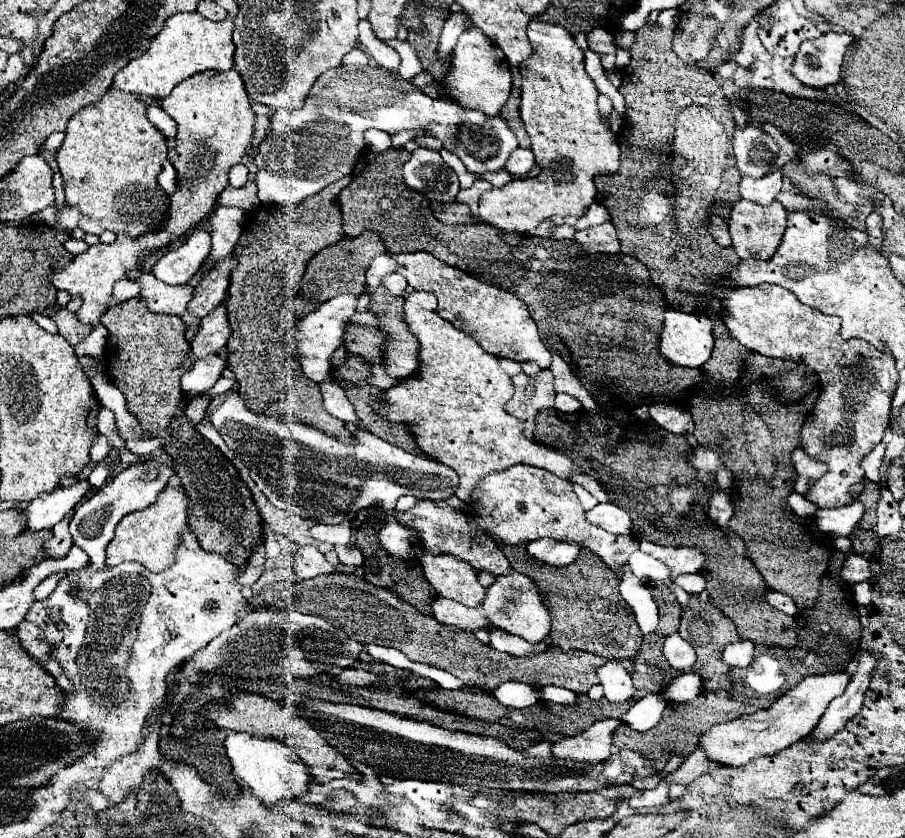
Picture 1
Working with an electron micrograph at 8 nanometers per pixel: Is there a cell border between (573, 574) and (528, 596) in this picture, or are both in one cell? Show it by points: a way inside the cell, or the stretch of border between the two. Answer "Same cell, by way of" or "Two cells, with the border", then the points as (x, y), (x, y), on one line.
Two cells, with the border (512, 569), (528, 576), (534, 582), (534, 587), (537, 587), (537, 590), (542, 594), (543, 604), (549, 609), (552, 622), (550, 630)

